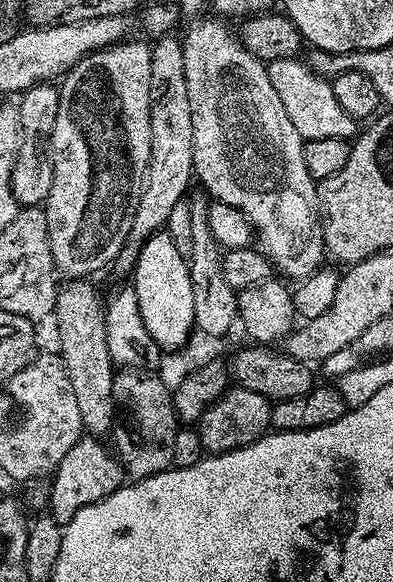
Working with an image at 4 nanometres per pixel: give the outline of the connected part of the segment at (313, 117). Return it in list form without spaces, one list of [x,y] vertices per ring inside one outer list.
[[[284,57],[268,62],[269,74],[275,83],[275,92],[283,102],[283,108],[299,131],[302,141],[311,139],[335,139],[336,137],[352,138],[358,132],[358,122],[335,99],[332,80],[328,76],[314,71],[304,60],[297,57]]]

